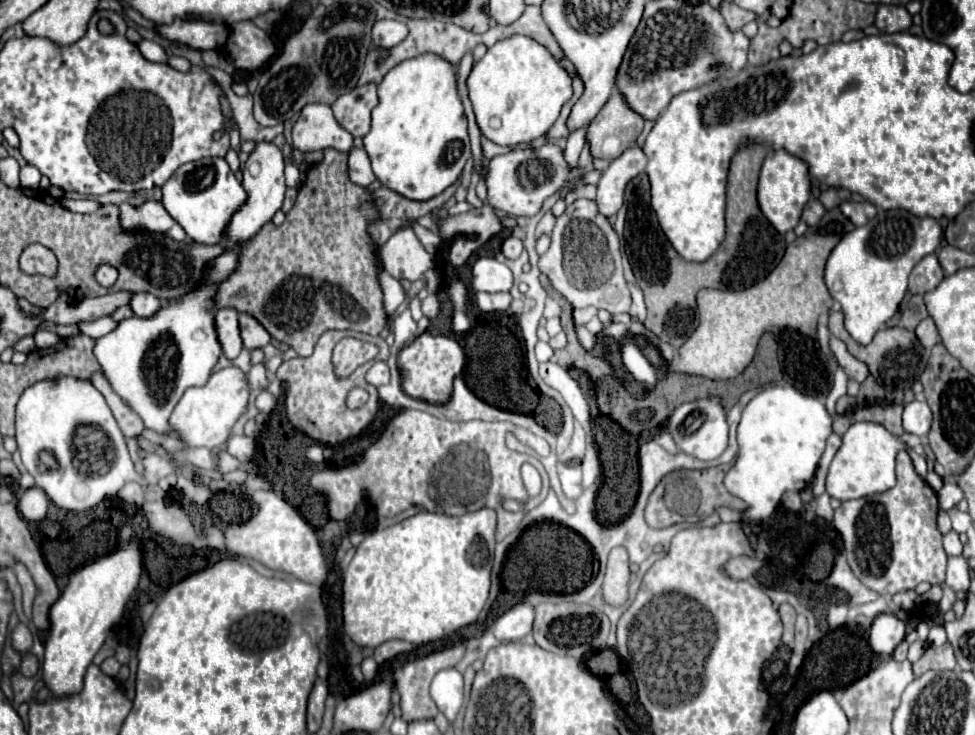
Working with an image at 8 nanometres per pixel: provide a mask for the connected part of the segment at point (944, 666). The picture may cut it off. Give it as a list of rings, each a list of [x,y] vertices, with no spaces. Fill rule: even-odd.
[[[944,644],[936,650],[932,650],[934,646],[930,646],[922,658],[914,664],[914,674],[922,676],[928,670],[954,670],[956,666],[956,658],[954,658],[954,650],[950,644]]]

